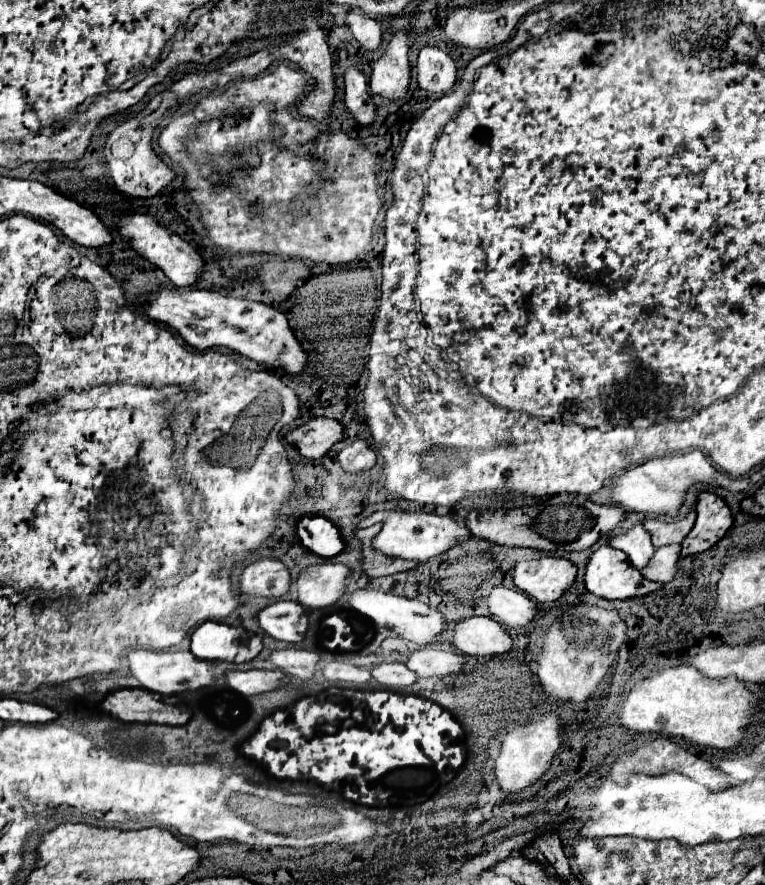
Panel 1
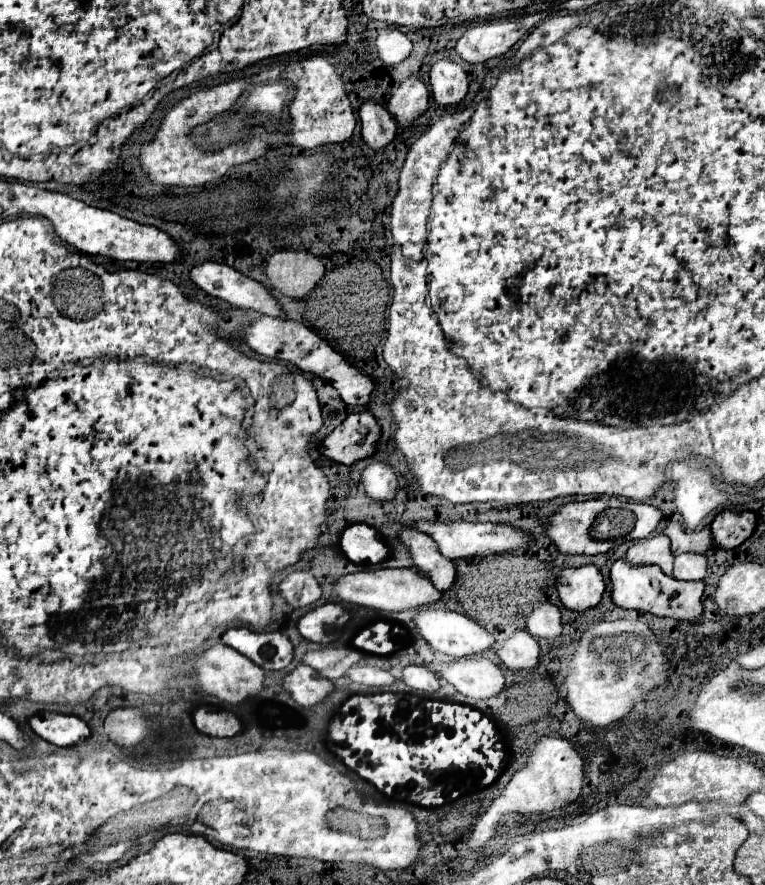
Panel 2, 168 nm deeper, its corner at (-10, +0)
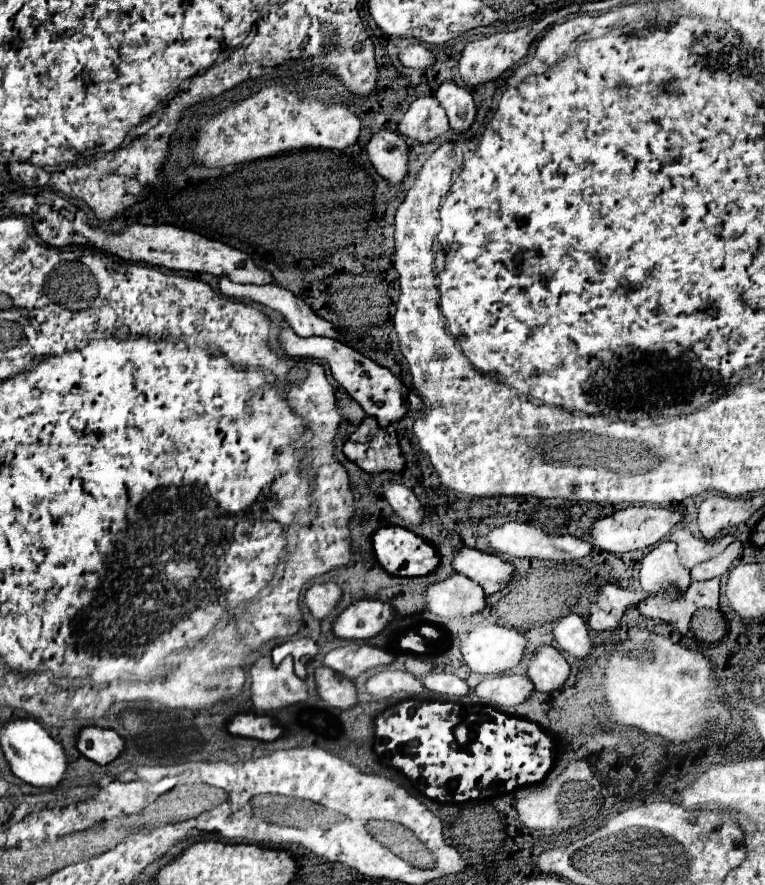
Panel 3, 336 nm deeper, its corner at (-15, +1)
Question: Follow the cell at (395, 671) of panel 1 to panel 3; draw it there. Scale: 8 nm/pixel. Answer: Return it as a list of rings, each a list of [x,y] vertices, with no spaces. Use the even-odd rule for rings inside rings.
[[[428,673],[426,677],[422,677],[422,683],[428,691],[448,695],[448,697],[464,697],[470,691],[466,681],[452,673]]]

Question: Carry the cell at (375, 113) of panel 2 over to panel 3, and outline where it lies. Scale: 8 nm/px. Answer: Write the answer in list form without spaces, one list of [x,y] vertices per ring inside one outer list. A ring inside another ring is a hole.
[[[380,129],[372,135],[366,149],[374,169],[384,179],[390,183],[400,183],[406,177],[408,145],[404,141],[404,135],[390,129]]]

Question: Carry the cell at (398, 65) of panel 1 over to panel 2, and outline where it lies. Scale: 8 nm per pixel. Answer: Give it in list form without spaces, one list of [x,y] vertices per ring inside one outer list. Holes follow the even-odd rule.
[[[415,76],[407,78],[393,90],[387,110],[401,128],[409,128],[421,114],[429,110],[429,90]]]

